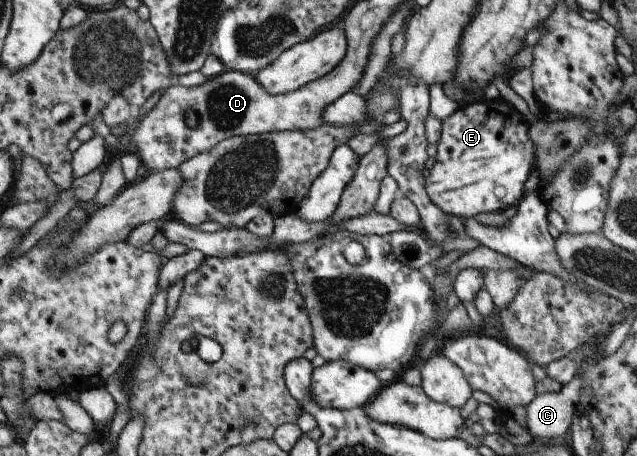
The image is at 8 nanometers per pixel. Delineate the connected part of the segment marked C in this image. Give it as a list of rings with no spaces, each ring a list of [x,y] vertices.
[[[574,375],[557,392],[534,396],[525,405],[525,423],[532,438],[562,437],[569,430],[581,382]]]

